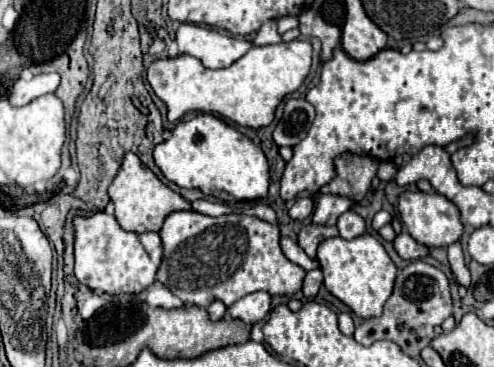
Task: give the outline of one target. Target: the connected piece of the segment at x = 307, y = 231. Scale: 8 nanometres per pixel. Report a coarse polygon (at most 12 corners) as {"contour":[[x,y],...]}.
{"contour":[[307,224],[299,230],[299,246],[317,258],[321,240],[337,236],[337,226]]}

